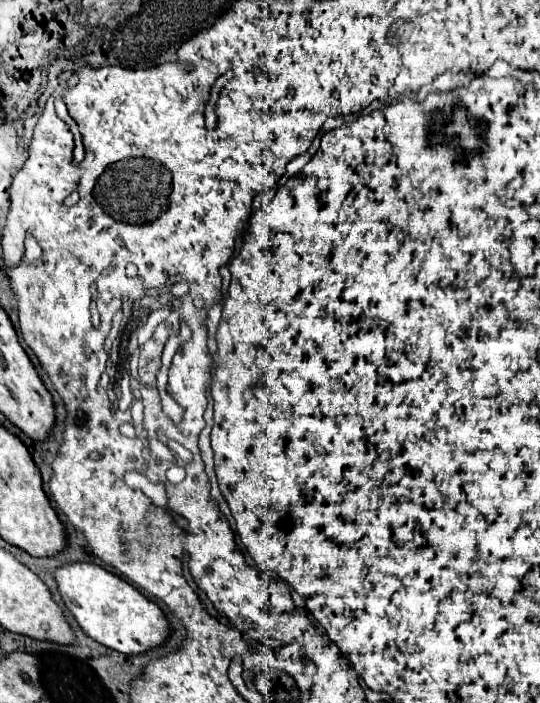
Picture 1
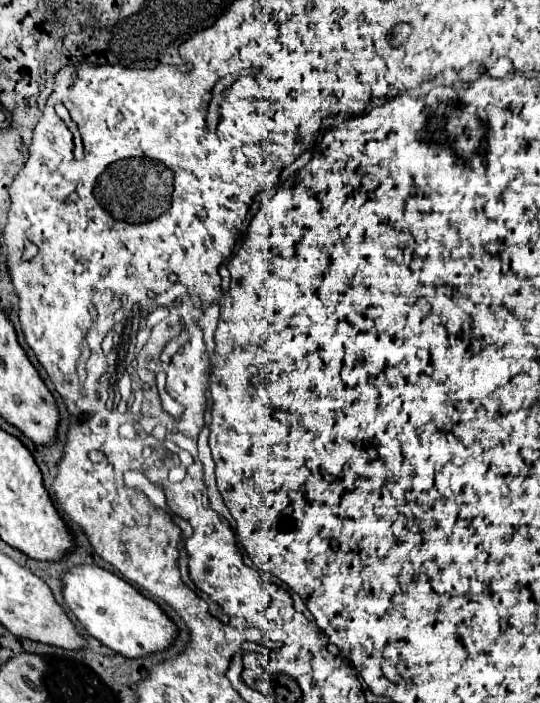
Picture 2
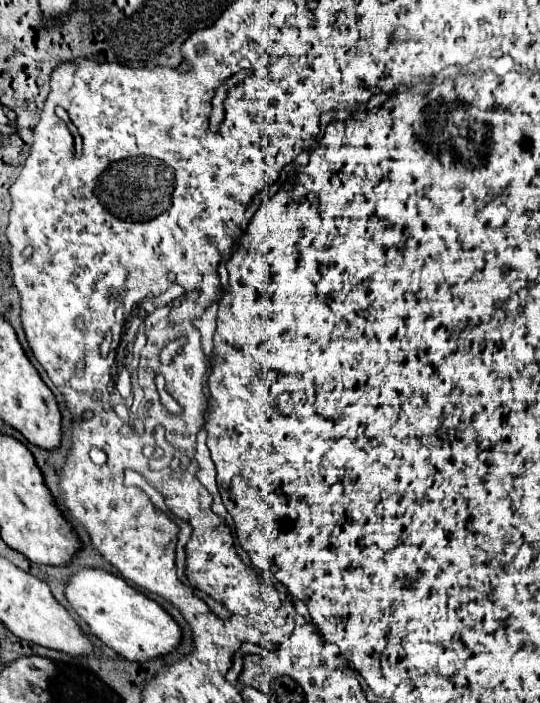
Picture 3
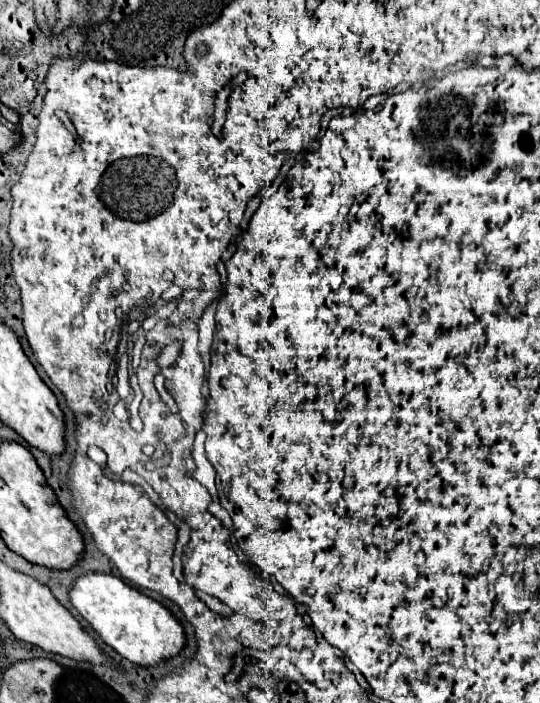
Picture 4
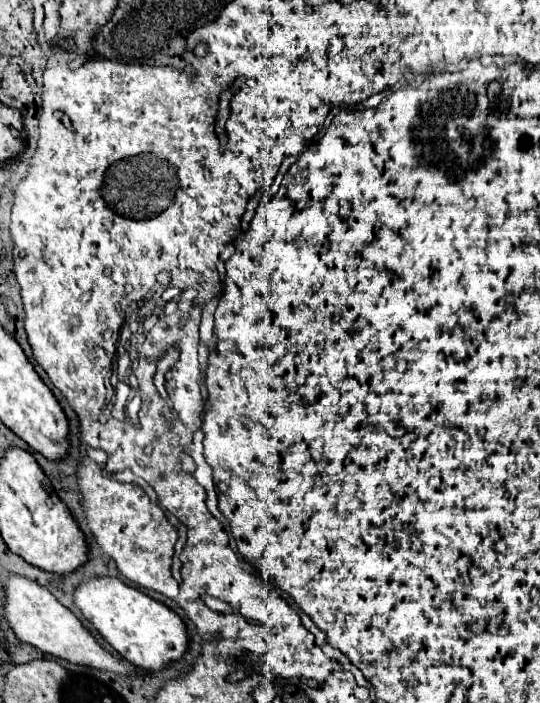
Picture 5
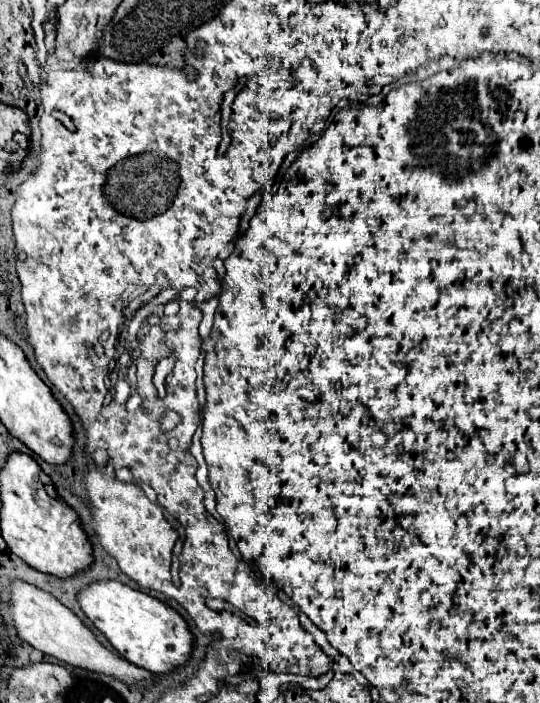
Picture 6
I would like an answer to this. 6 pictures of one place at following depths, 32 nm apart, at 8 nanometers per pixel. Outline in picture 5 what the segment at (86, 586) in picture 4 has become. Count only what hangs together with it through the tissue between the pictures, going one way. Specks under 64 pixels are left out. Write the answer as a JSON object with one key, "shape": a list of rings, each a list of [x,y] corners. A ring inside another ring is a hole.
{"shape":[[[92,576],[74,590],[74,604],[86,620],[102,634],[102,638],[128,662],[140,668],[164,668],[168,662],[182,658],[188,648],[188,634],[184,622],[164,604],[126,586],[118,578]]]}

